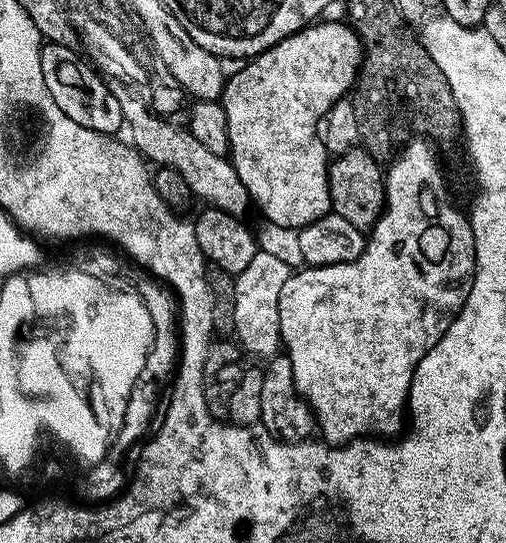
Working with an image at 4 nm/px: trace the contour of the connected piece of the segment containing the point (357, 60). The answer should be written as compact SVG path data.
M341 19L325 20L311 23L301 32L293 32L268 50L247 59L239 72L231 71L227 75L222 88L220 103L228 118L230 139L228 159L256 208L258 204L267 216L265 219L276 226L300 229L331 211L328 153L318 137L318 123L336 101L353 89L362 69L362 43L349 23Z

